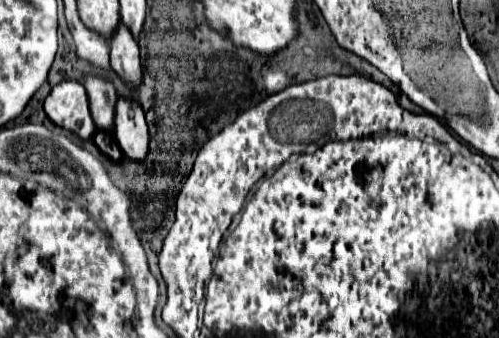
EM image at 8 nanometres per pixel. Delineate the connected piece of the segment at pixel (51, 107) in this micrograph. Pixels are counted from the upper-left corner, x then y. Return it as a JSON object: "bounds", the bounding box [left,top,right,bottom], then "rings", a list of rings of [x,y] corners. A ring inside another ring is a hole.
{"bounds":[45,79,97,139],"rings":[[[75,79],[61,81],[51,89],[45,99],[45,113],[55,125],[77,133],[81,139],[93,137],[97,129],[89,113],[85,87]]]}

